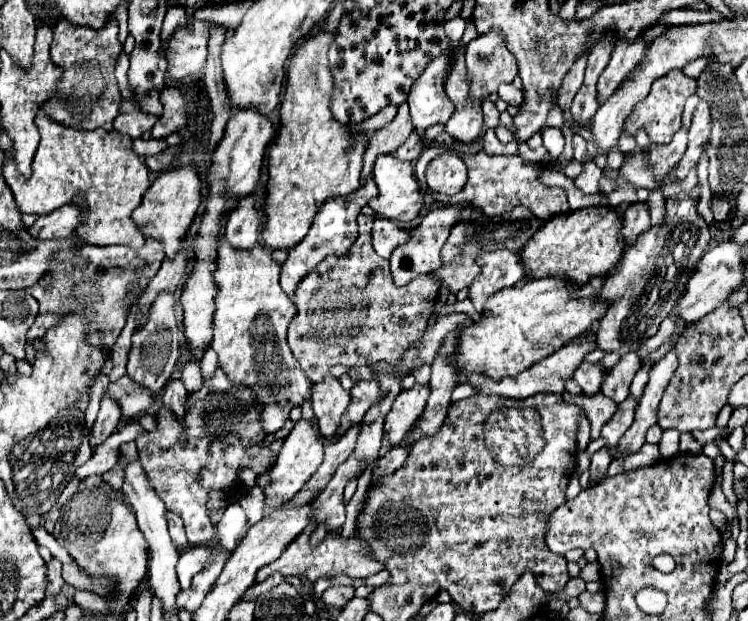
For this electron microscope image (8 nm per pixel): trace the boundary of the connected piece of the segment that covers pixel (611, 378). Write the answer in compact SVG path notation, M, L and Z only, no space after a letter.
M625 354L611 370L607 370L605 382L601 386L601 392L607 394L607 398L621 404L629 396L629 386L637 372L637 360L637 354Z

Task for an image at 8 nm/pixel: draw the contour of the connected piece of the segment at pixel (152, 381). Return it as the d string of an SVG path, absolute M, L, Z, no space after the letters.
M161 292L147 312L145 326L141 326L133 334L133 348L129 352L127 374L145 388L149 388L151 392L159 392L165 386L179 358L179 326L175 320L175 302L177 302L175 294Z

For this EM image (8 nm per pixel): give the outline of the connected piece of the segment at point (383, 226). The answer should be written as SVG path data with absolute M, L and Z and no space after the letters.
M377 218L373 224L373 248L381 258L389 258L389 254L405 244L411 236L411 230L395 226L395 222L387 218Z

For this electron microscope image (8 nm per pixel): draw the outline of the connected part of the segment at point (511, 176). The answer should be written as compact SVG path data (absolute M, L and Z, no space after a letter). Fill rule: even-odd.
M461 154L469 168L469 180L463 190L447 200L451 202L473 202L475 210L481 210L489 218L509 212L515 204L525 204L539 220L549 220L555 214L569 212L566 192L559 187L546 187L537 182L537 170L527 166L519 156L487 156L479 154ZM501 182L501 184L499 184ZM495 194L495 196L493 196Z

